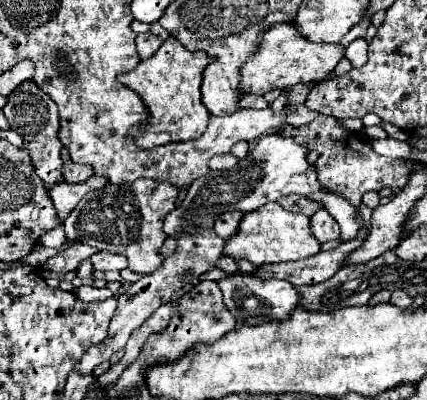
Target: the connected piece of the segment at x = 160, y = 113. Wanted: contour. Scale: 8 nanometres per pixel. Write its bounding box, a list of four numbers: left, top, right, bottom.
[117,37,215,149]

